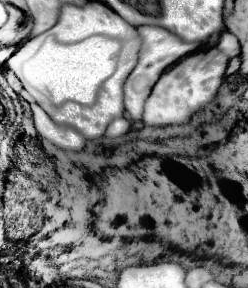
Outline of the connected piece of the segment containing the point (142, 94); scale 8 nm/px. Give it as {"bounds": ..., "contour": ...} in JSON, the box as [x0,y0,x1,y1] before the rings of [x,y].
{"bounds":[124,26,200,122],"contour":[[[136,26],[140,38],[142,38],[142,50],[140,50],[140,58],[138,58],[138,64],[134,66],[134,70],[130,72],[130,76],[126,78],[124,82],[124,106],[126,110],[130,112],[130,118],[132,122],[140,122],[142,118],[142,108],[144,108],[144,102],[152,90],[152,86],[156,84],[156,80],[160,78],[160,74],[170,66],[174,64],[176,60],[184,58],[186,54],[194,52],[200,44],[196,42],[184,42],[180,38],[176,38],[174,34],[168,34],[168,30],[160,28],[160,26]]]}

